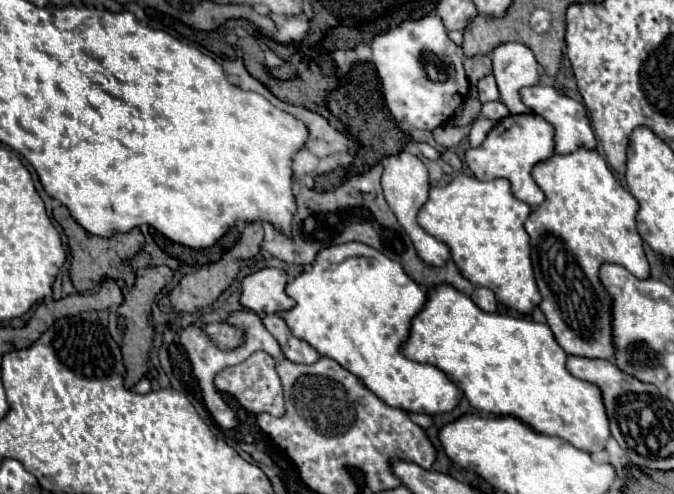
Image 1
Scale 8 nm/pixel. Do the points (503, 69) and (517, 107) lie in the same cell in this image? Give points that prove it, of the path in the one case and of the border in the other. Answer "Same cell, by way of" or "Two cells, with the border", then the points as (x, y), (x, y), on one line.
Same cell, by way of (503, 86)

